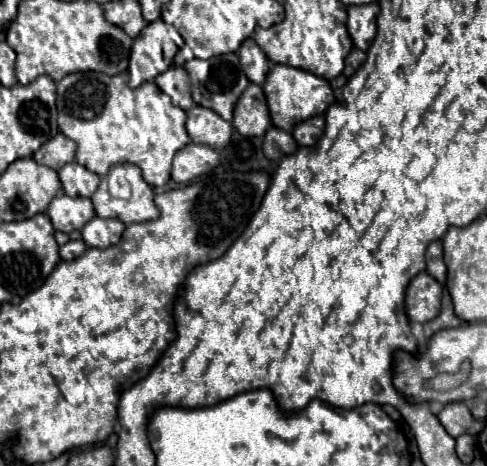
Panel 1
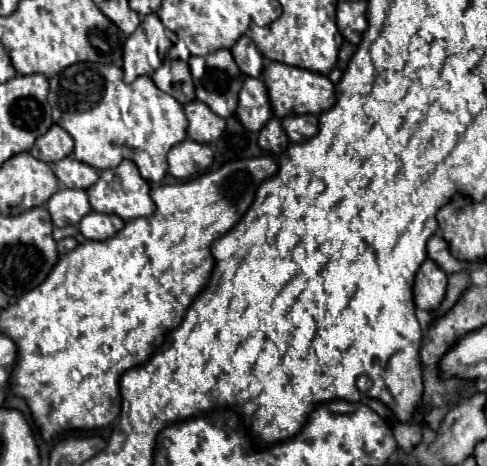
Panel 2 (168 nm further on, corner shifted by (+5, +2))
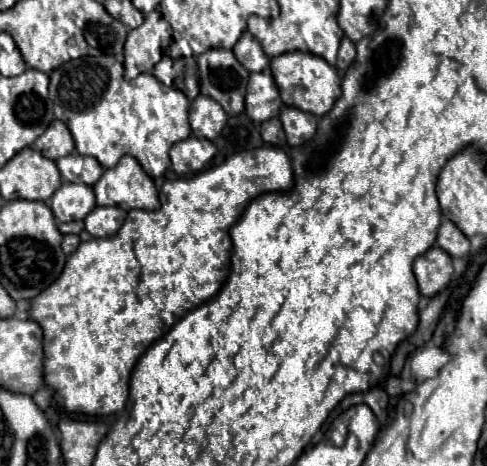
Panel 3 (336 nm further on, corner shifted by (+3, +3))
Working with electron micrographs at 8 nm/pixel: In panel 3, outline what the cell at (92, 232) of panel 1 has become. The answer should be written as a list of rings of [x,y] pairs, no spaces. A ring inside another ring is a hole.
[[[97,206],[93,212],[89,212],[89,216],[85,218],[85,228],[91,236],[111,236],[115,234],[121,224],[125,222],[127,212],[121,208],[101,208]]]

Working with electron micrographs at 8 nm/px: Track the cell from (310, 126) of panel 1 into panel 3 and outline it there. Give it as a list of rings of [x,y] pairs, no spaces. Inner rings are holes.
[[[283,106],[279,118],[283,122],[289,146],[301,146],[301,144],[305,144],[307,140],[311,140],[315,136],[317,118],[313,114],[301,112],[299,108]]]

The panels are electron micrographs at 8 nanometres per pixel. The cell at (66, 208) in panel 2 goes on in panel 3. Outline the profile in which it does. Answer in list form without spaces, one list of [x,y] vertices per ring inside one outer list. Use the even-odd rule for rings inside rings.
[[[65,182],[49,200],[49,206],[59,222],[83,220],[95,208],[93,188],[87,184]]]

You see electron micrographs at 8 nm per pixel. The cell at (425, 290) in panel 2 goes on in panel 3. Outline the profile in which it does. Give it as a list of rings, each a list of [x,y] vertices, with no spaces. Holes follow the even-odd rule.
[[[433,246],[413,262],[413,272],[415,272],[417,284],[419,284],[421,296],[433,298],[451,282],[453,262],[451,262],[449,254],[441,252],[441,248]]]

